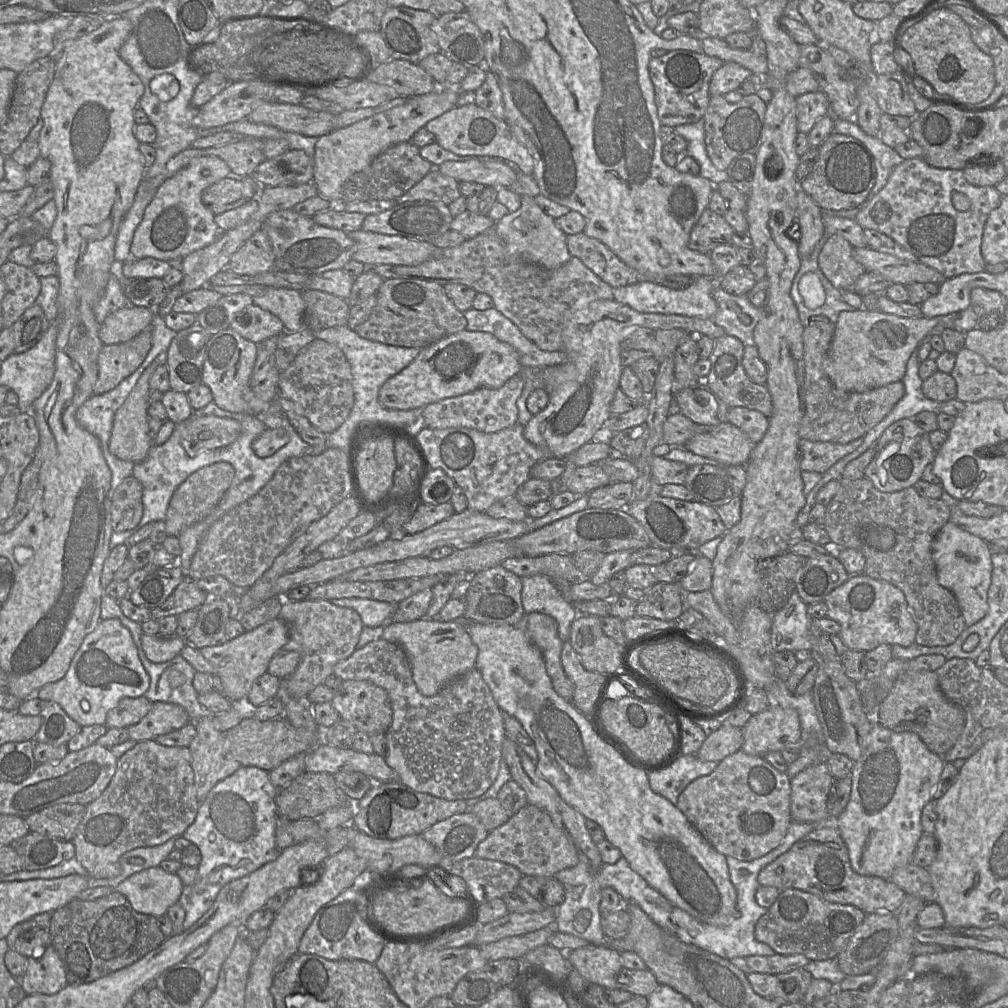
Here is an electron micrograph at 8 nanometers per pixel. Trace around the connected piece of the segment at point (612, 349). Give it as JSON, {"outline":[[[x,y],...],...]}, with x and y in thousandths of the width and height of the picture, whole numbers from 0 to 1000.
{"outline":[[[576,295],[565,307],[565,316],[558,329],[562,359],[537,367],[538,385],[544,390],[543,403],[520,422],[519,432],[531,442],[543,445],[548,453],[561,455],[577,441],[587,438],[590,430],[605,415],[606,401],[618,361],[615,340],[631,325],[677,326],[710,337],[720,330],[705,316],[678,313],[635,311],[611,298]]]}

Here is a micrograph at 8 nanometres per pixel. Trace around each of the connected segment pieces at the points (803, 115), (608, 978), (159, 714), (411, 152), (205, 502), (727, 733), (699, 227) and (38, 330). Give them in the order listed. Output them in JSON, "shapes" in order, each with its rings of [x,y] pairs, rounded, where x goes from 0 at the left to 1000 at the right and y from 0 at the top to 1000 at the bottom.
{"shapes":[[[[815,89],[802,91],[789,97],[792,131],[802,134],[809,122],[822,113],[822,101]]],[[[584,938],[561,944],[564,957],[585,976],[599,981],[615,981],[612,968],[618,961],[615,945],[600,938]]],[[[154,696],[135,718],[126,721],[130,734],[153,734],[156,730],[179,723],[188,716],[184,703],[176,698]]],[[[409,141],[387,145],[376,153],[368,164],[347,175],[339,185],[338,201],[366,198],[394,198],[420,178],[431,165],[417,154],[417,147]]],[[[214,458],[202,462],[187,472],[175,484],[169,495],[163,516],[165,528],[171,532],[177,532],[184,524],[205,513],[227,484],[232,469],[232,464],[227,459]]],[[[718,719],[702,729],[696,737],[691,751],[697,755],[713,757],[719,751],[736,743],[737,724]]],[[[704,207],[697,209],[685,231],[684,246],[701,252],[715,242],[726,242],[730,229],[719,216]]],[[[34,301],[27,306],[11,324],[14,336],[14,350],[23,350],[36,342],[49,322],[50,319],[41,304]]]]}

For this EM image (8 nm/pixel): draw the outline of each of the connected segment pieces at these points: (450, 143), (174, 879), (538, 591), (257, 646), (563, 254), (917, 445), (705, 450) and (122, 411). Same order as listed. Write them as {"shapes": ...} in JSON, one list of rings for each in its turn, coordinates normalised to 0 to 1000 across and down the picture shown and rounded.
{"shapes":[[[[471,102],[452,105],[426,120],[421,126],[432,134],[433,141],[438,147],[454,155],[497,157],[511,162],[520,173],[529,172],[531,160],[524,148],[513,139],[506,125]]],[[[151,860],[131,867],[113,884],[121,887],[136,905],[157,910],[178,895],[182,880],[175,867]]],[[[532,569],[517,575],[517,596],[521,609],[535,607],[547,611],[553,617],[556,634],[563,636],[566,620],[574,610],[570,600],[563,596],[551,578],[541,570]]],[[[278,613],[264,617],[215,641],[199,643],[198,648],[211,660],[221,679],[221,689],[229,696],[244,693],[251,677],[265,667],[269,654],[287,635],[287,623]]],[[[518,193],[516,206],[492,219],[490,225],[506,253],[549,268],[561,262],[567,255],[563,246],[563,232],[551,222],[550,218],[534,204],[531,195]]],[[[894,416],[885,420],[864,442],[868,443],[868,450],[858,465],[858,473],[863,475],[867,482],[875,488],[889,488],[895,485],[906,483],[915,475],[915,470],[921,460],[926,459],[929,447],[926,445],[922,430],[909,422],[905,416]]],[[[725,420],[691,423],[691,430],[678,443],[719,461],[740,462],[750,440]]],[[[161,349],[151,361],[142,369],[135,382],[129,389],[128,393],[115,408],[110,427],[109,436],[107,438],[107,446],[110,450],[120,456],[130,457],[134,460],[139,459],[144,455],[152,437],[147,432],[147,411],[148,403],[147,390],[149,387],[148,378],[154,367],[159,362],[165,362],[166,350]]]]}

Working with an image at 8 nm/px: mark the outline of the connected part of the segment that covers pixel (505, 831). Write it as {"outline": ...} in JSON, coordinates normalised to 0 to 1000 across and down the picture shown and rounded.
{"outline":[[[523,798],[496,820],[486,824],[475,836],[471,850],[496,854],[513,861],[518,868],[548,871],[555,864],[571,859],[573,846],[547,811],[536,802]]]}

